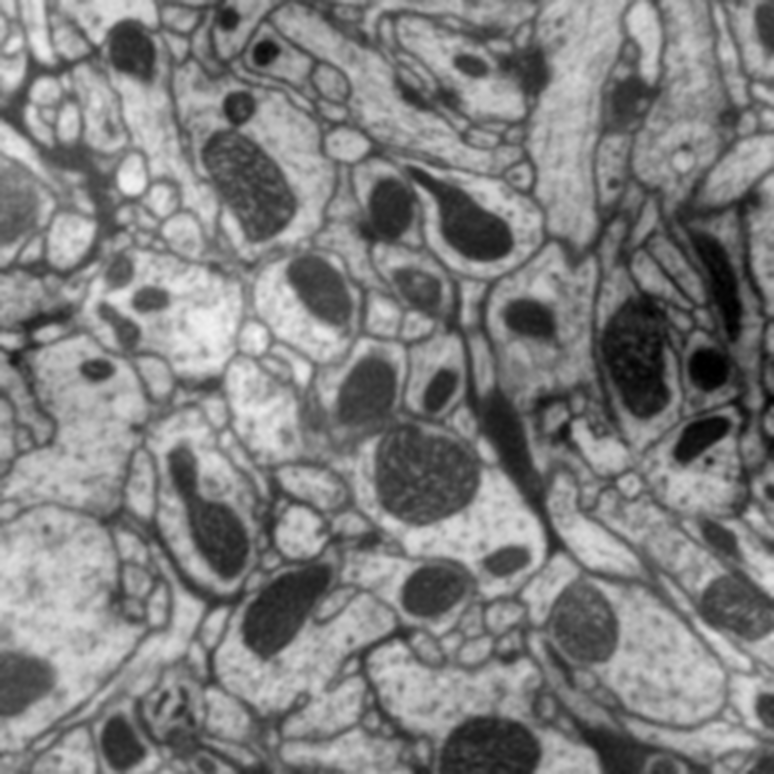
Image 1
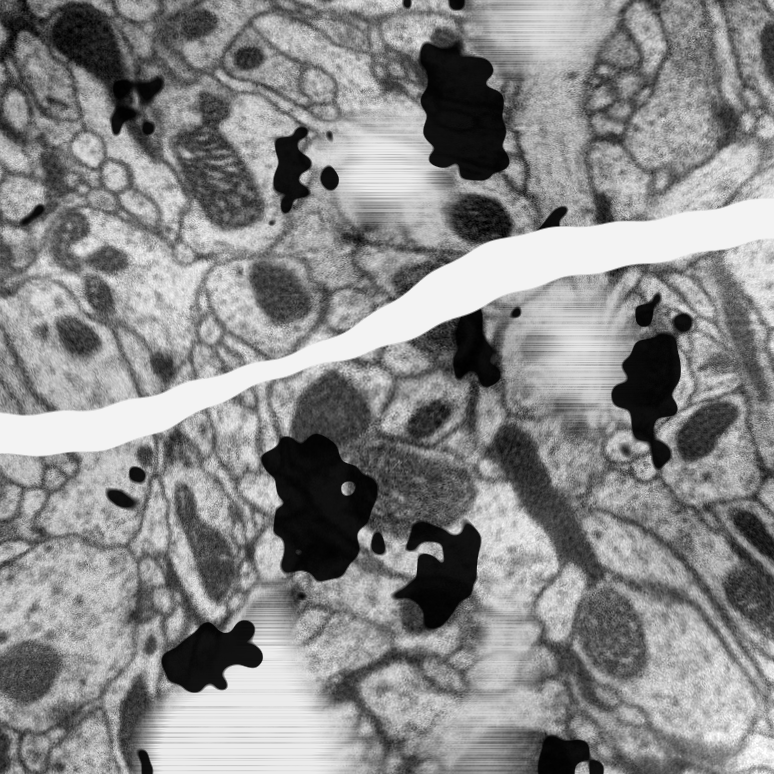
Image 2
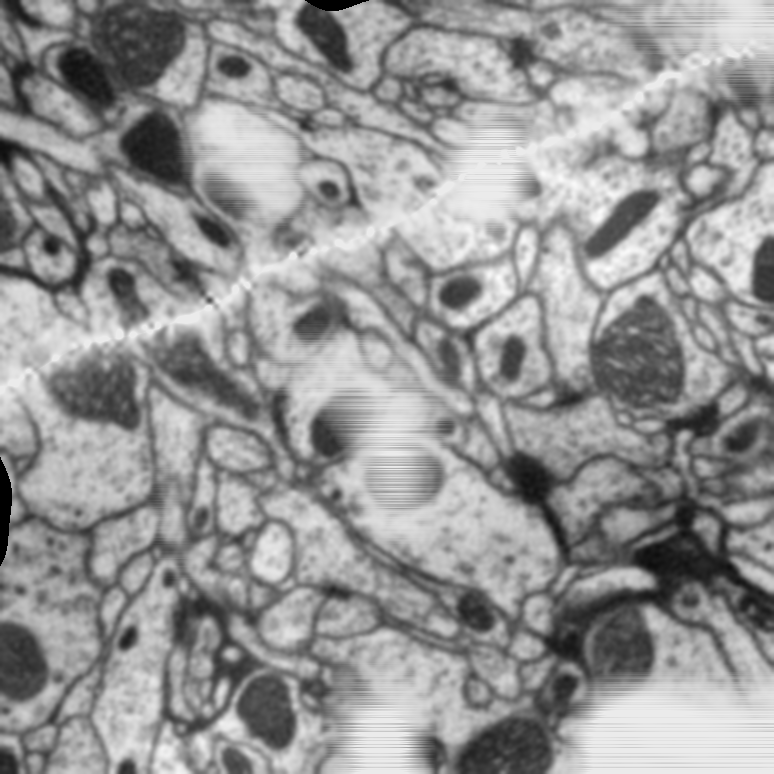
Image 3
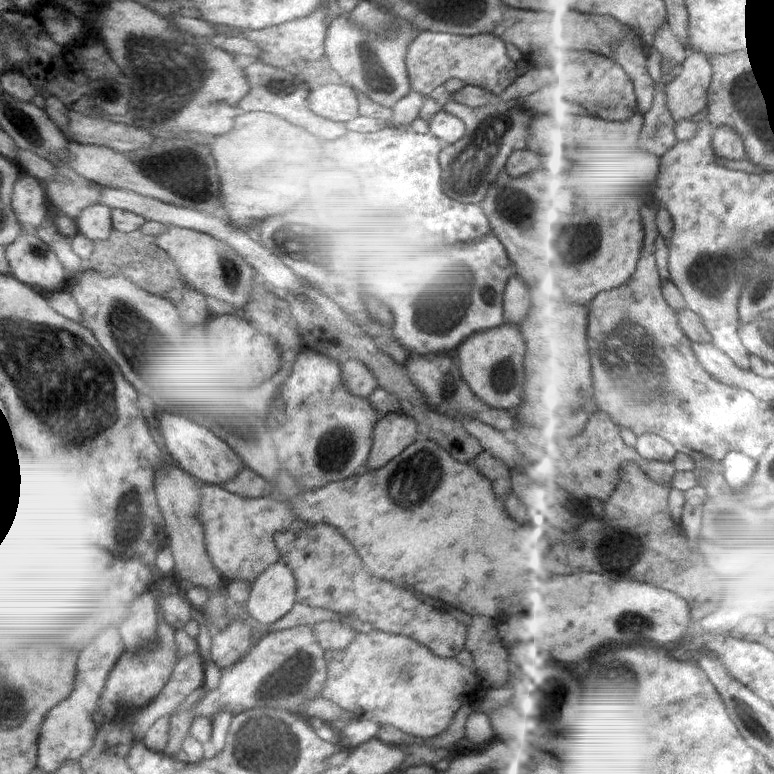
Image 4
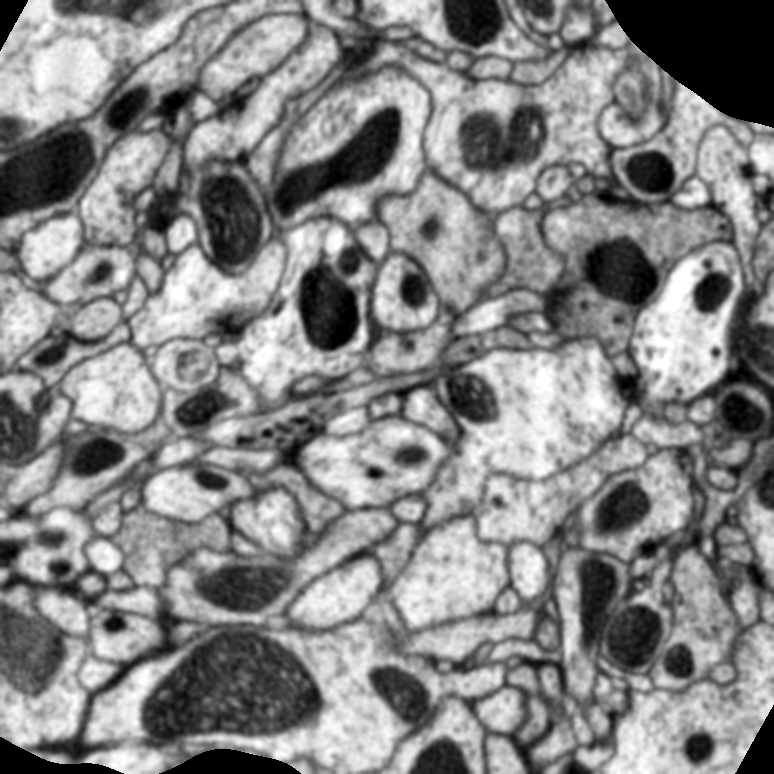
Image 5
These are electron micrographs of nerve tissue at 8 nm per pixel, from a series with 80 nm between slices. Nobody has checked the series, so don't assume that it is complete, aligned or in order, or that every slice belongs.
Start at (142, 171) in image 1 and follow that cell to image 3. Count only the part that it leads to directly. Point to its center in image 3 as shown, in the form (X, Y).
(103, 199)

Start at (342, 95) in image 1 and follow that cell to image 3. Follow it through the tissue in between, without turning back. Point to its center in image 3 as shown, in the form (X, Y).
(303, 95)

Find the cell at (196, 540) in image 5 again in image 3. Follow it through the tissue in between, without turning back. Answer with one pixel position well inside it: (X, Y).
(155, 254)

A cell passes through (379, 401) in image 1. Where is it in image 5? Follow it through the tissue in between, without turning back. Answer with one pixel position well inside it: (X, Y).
(386, 460)

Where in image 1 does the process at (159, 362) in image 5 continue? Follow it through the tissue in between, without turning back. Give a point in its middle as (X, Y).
(347, 144)

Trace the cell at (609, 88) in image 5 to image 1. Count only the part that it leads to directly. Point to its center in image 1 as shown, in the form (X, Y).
(642, 377)

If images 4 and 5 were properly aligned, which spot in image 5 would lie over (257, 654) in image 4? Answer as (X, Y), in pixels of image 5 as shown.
(561, 601)

